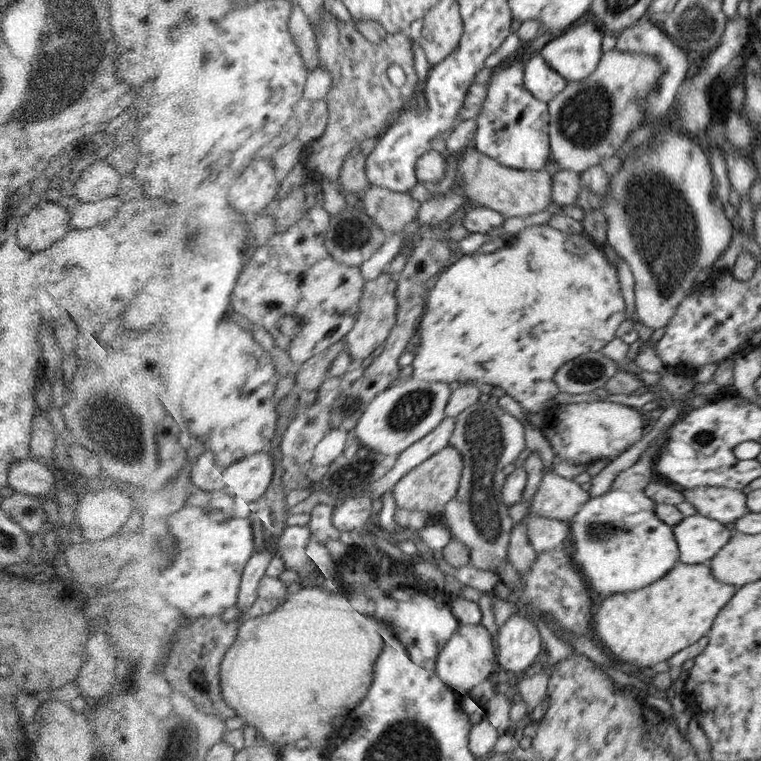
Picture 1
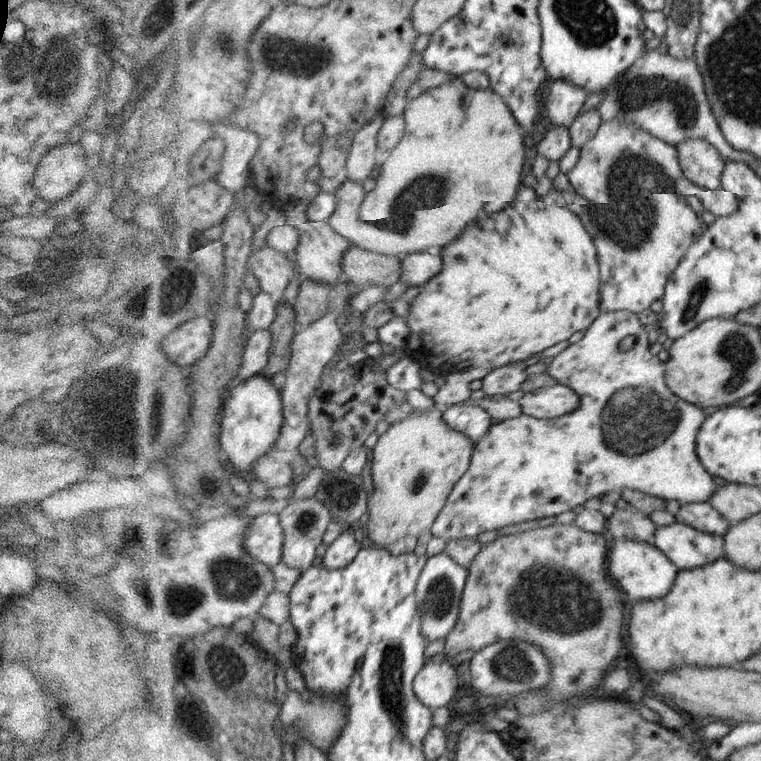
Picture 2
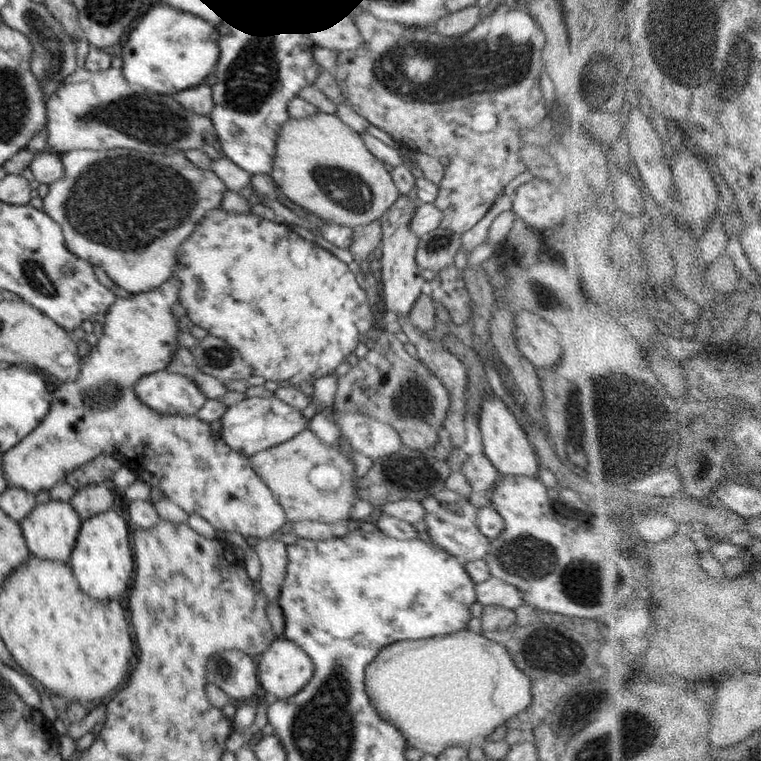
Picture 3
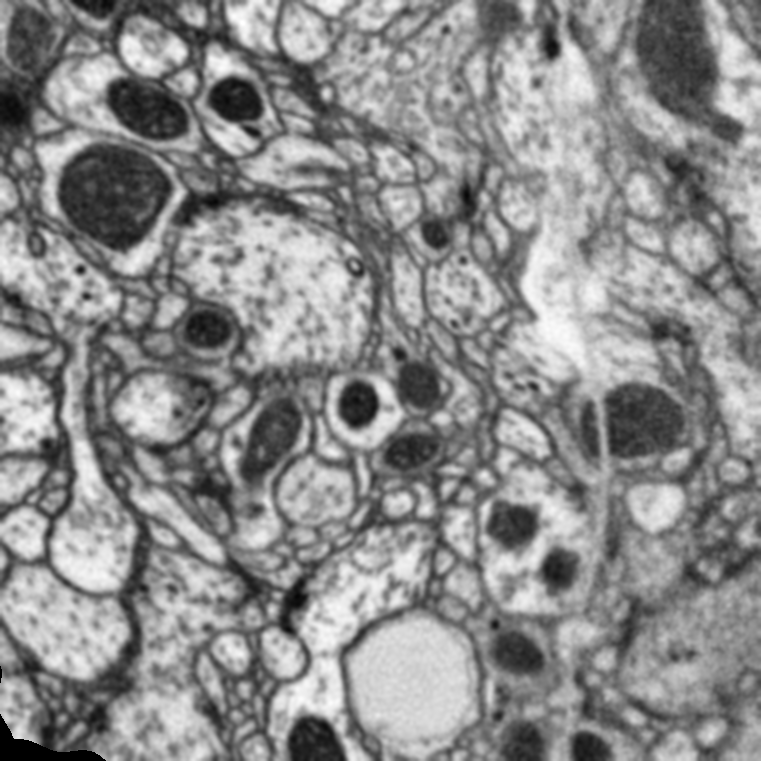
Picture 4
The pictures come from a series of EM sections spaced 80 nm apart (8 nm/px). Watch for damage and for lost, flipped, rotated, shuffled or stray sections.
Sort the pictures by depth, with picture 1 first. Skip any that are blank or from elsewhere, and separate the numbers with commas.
1, 4, 3, 2

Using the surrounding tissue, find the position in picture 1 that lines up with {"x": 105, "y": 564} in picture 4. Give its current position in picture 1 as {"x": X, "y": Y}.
{"x": 619, "y": 563}

